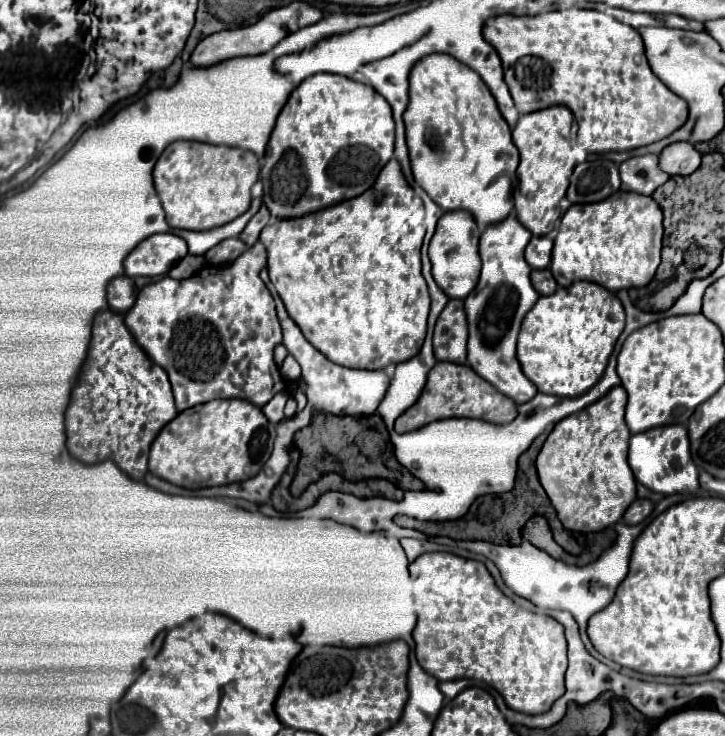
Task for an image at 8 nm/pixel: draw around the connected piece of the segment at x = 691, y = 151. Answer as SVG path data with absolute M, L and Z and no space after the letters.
M676 142L674 146L668 146L666 150L662 150L660 168L670 176L674 174L688 176L700 166L700 160L702 156L694 146L690 146L688 142Z

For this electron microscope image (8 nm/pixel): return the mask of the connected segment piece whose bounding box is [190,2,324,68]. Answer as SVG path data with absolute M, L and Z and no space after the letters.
M292 2L290 6L284 6L280 10L272 10L270 14L266 14L262 20L258 20L254 26L248 26L248 28L238 28L238 30L224 30L224 32L218 32L218 34L212 34L208 38L204 38L192 52L190 56L190 64L196 66L196 68L208 68L208 66L214 66L218 62L224 62L224 60L230 60L230 58L238 58L238 56L258 56L258 54L264 54L268 50L272 50L280 40L284 40L288 34L300 30L300 28L306 28L314 22L318 22L324 14L306 4L306 2Z

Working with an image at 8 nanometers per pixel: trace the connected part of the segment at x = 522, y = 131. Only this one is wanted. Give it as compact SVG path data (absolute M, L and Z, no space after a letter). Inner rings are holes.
M550 106L532 114L520 116L512 142L520 152L520 166L516 170L518 183L512 191L514 212L520 224L532 232L532 236L546 236L554 230L560 218L560 200L566 196L570 174L576 160L570 150L572 112L566 106Z

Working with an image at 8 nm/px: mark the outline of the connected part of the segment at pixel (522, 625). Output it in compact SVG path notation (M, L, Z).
M448 552L422 554L422 558L416 558L410 564L410 578L418 612L418 624L412 632L416 658L428 674L434 674L440 682L458 678L482 680L496 688L512 710L524 714L544 714L560 696L564 696L564 672L568 660L562 626L546 614L534 614L514 604L498 590L482 562L466 560Z

